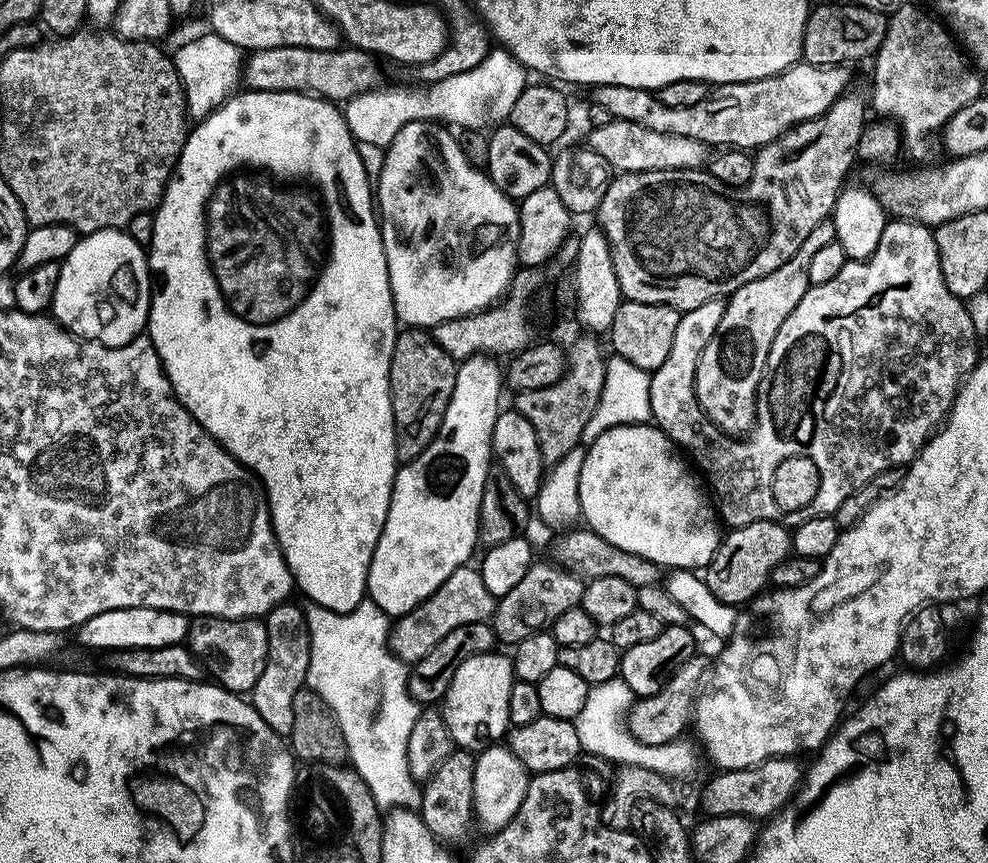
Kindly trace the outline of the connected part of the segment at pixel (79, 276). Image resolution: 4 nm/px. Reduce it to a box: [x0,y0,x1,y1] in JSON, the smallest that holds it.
[50,228,150,346]

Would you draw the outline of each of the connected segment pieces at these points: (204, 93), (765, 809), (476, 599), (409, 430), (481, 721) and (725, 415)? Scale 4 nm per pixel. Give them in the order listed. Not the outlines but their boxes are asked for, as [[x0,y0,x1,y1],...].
[[174,32,246,122],[700,756,802,822],[388,566,497,666],[390,327,457,462],[442,650,513,754],[696,219,835,426]]

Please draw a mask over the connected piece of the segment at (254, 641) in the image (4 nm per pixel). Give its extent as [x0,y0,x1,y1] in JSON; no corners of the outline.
[186,616,268,693]

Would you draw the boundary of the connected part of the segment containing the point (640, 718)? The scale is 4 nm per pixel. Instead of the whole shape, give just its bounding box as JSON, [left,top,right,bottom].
[626,654,710,746]

